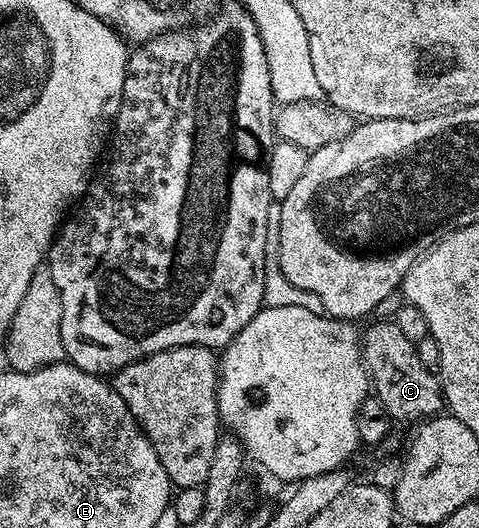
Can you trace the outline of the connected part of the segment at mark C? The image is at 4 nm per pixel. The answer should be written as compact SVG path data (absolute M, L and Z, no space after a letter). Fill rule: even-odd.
M392 319L375 320L370 330L361 334L362 359L370 375L373 392L384 403L388 415L395 422L421 423L443 412L444 398L439 378L424 363L420 363L418 346L400 332Z

